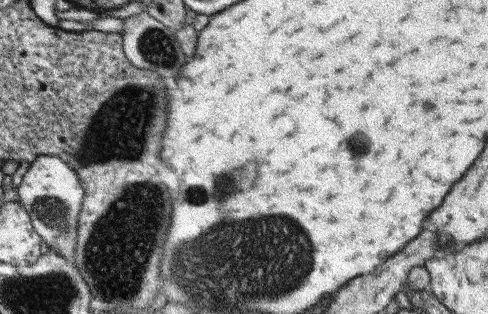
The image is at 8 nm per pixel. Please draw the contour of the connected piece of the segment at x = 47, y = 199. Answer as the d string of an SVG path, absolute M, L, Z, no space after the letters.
M39 156L27 167L23 182L17 189L19 202L28 210L36 232L55 252L67 260L75 260L80 211L87 198L79 172L57 156Z

